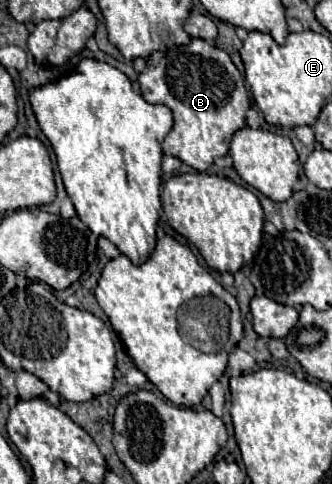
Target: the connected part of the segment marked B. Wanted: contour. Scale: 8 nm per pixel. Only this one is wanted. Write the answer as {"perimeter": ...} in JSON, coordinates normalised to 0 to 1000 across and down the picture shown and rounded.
{"perimeter":[[[581,79],[563,95],[521,95],[497,107],[461,107],[443,120],[437,145],[419,153],[419,178],[425,198],[449,215],[491,215],[521,231],[527,256],[491,289],[491,318],[527,322],[599,355],[623,351],[654,326],[684,322],[702,273],[738,260],[738,236],[750,227],[750,194],[738,182],[738,165],[684,107],[623,91],[605,79]]]}

